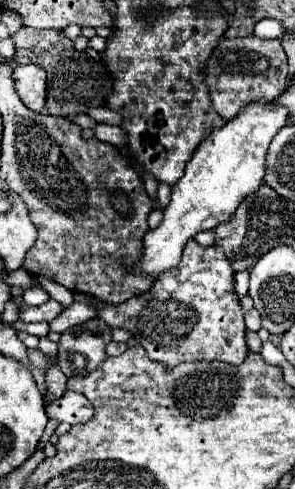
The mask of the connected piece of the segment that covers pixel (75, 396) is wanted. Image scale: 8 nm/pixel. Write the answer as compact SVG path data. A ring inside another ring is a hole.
M66 391L62 397L46 405L46 415L48 419L54 419L58 423L78 425L78 423L86 423L94 415L94 409L82 393Z

